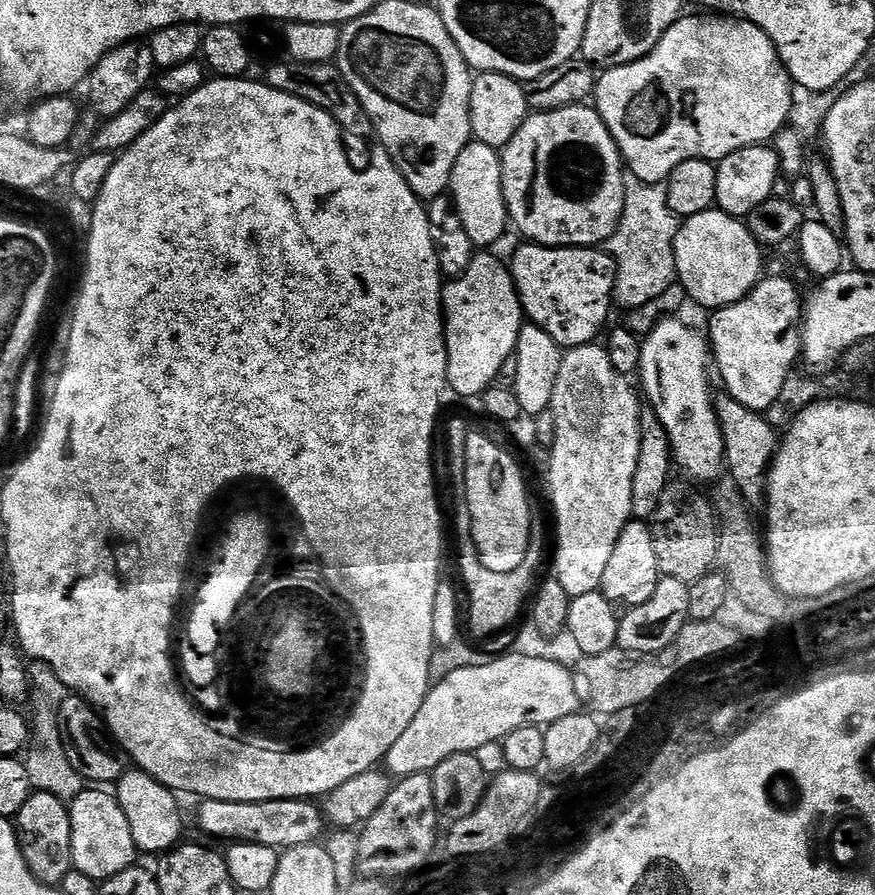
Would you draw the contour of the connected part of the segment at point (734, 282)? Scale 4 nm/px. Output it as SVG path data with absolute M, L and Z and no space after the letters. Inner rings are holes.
M713 206L708 211L687 217L680 225L676 236L676 274L678 282L688 292L689 301L701 304L707 310L725 308L734 302L744 300L746 294L762 279L760 272L761 245L750 234L747 223L743 219L721 212Z

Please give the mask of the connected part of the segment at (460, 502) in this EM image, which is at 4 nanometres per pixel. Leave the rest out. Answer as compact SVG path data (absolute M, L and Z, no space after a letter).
M449 459L446 464L446 474L452 479L452 496L456 499L456 532L461 536L460 544L460 572L464 575L464 584L468 587L468 604L466 600L466 628L476 636L492 636L503 628L508 628L520 616L524 603L529 603L528 591L533 591L532 579L540 568L540 559L544 556L544 524L540 518L533 519L532 537L528 543L526 558L514 570L499 572L490 570L480 561L480 551L472 542L472 519L470 506L466 498L464 472L457 470L456 463Z

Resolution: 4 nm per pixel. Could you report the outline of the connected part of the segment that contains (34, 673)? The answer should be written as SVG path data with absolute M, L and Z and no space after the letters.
M32 660L29 663L28 676L28 700L32 702L34 714L32 713L30 718L33 744L29 747L24 760L27 766L27 776L35 791L54 794L59 800L70 802L86 790L86 782L66 758L65 744L62 742L58 722L62 703L70 695L70 689L58 678L54 668L42 660Z

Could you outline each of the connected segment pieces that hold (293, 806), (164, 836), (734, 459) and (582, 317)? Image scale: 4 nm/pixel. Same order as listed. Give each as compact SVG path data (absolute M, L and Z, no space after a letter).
M201 799L199 804L200 828L216 840L287 850L317 843L325 835L326 820L322 815L321 805L311 799L270 802L222 802Z
M139 770L125 771L114 785L114 795L122 806L122 814L126 814L126 822L130 822L130 834L134 834L134 842L141 853L160 852L167 854L181 843L180 835L184 832L184 816L180 813L177 793L155 780L150 774Z
M717 395L715 401L716 413L720 419L720 429L724 434L724 458L727 475L736 483L736 488L743 494L749 505L756 506L759 500L761 503L765 499L768 469L772 467L772 459L776 457L776 449L780 447L778 428L776 432L775 426L767 420L769 418L767 415L742 406L742 402L738 402L730 395Z
M521 243L521 248L510 259L512 280L516 283L516 292L520 296L520 306L525 317L537 324L554 342L567 350L583 344L593 343L600 331L605 331L608 311L614 308L612 291L616 285L616 263L607 251L594 248L547 248L545 244Z

